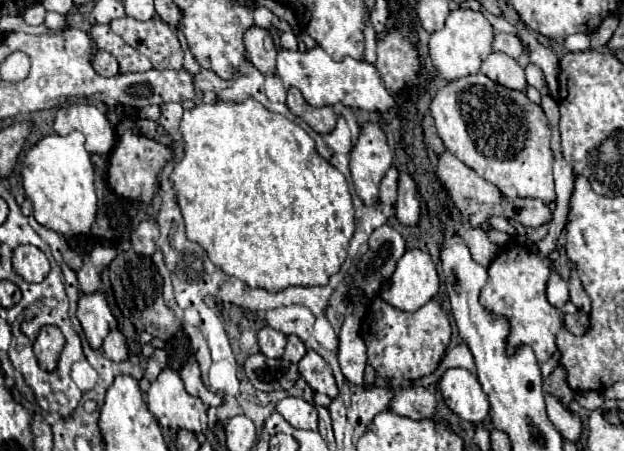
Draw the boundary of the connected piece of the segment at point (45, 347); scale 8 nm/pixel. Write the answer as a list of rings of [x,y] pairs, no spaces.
[[[53,326],[41,328],[35,340],[35,356],[39,360],[39,366],[47,372],[55,370],[63,346],[65,346],[65,338],[59,328],[53,328]]]

